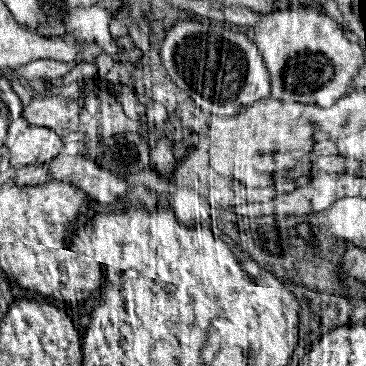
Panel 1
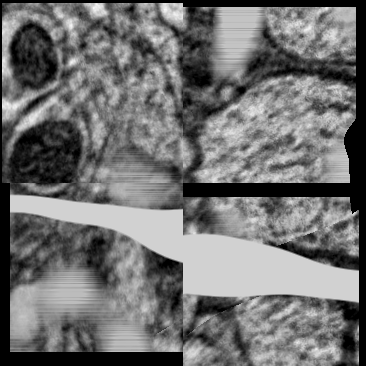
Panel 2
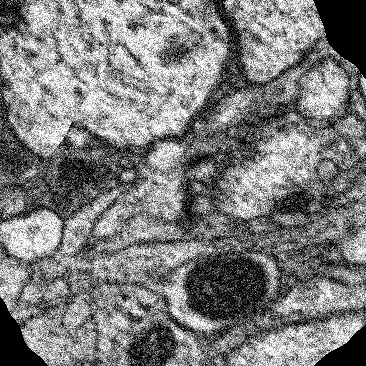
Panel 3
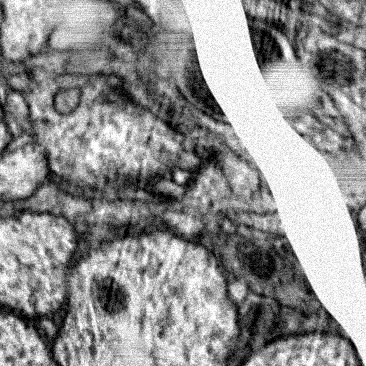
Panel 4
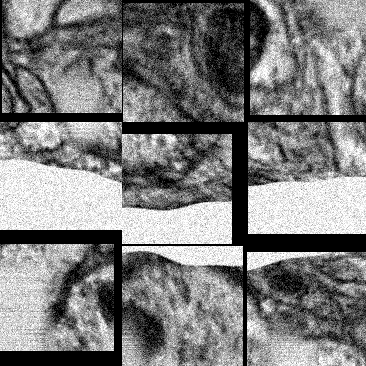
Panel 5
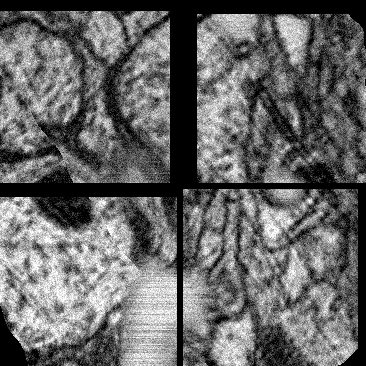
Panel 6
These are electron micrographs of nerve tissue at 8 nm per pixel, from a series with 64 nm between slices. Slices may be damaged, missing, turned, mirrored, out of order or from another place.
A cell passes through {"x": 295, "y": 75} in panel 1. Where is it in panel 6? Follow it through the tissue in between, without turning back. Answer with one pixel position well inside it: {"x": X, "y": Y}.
{"x": 321, "y": 246}

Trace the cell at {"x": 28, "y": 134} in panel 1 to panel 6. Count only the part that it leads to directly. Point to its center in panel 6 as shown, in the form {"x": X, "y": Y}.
{"x": 104, "y": 32}

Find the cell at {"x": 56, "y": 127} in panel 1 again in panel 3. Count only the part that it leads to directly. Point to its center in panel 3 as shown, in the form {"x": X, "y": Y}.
{"x": 349, "y": 127}

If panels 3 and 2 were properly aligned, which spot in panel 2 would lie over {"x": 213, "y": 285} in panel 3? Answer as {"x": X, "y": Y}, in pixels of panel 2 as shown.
{"x": 54, "y": 149}

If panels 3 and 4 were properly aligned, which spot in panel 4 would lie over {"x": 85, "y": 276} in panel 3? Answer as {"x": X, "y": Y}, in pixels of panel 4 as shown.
{"x": 364, "y": 154}

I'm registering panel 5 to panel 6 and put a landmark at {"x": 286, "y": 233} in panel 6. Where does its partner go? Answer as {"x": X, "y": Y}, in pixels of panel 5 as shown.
{"x": 293, "y": 46}

